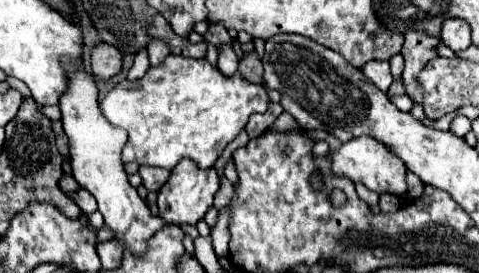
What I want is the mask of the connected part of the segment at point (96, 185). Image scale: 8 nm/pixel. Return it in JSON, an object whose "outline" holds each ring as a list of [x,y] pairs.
{"outline":[[[78,63],[76,69],[70,69],[70,83],[68,91],[60,97],[60,109],[64,133],[68,135],[70,145],[74,179],[80,183],[80,187],[88,189],[96,197],[98,211],[104,215],[104,223],[112,229],[114,239],[126,251],[144,255],[148,251],[150,237],[166,223],[148,209],[146,201],[140,199],[138,191],[128,183],[128,175],[120,161],[120,153],[126,145],[128,135],[126,131],[110,125],[106,117],[102,117],[98,107],[96,83],[90,75],[86,75],[84,67],[78,67]]]}

